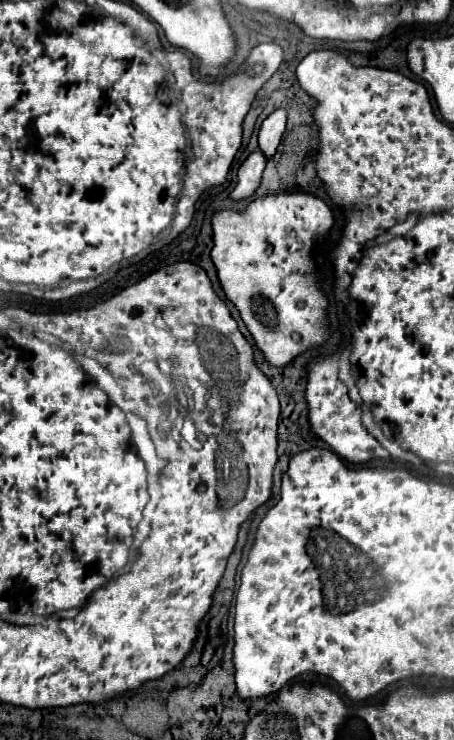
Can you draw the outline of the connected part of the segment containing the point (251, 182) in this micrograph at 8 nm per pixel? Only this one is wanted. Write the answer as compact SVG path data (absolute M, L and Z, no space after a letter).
M256 149L240 167L238 171L238 185L234 187L234 191L230 193L230 197L234 201L240 201L240 199L248 199L256 193L258 185L260 185L260 179L262 179L262 171L264 171L264 165L266 165L266 157L260 153L260 149Z

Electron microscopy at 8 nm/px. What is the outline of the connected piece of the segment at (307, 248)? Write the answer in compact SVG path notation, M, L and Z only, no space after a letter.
M278 193L278 195L266 195L266 197L260 197L260 199L254 199L248 209L244 213L236 213L236 211L218 211L214 213L212 217L212 227L214 227L214 249L212 249L212 261L216 265L216 271L218 271L218 279L222 283L222 289L226 293L226 297L236 305L236 309L240 311L240 317L242 321L246 323L248 331L252 333L258 349L264 353L264 357L270 361L270 365L274 367L284 367L288 365L296 355L308 351L310 347L314 345L320 345L326 341L328 333L326 333L326 315L324 315L324 309L328 307L328 301L324 297L324 293L320 291L318 287L318 275L316 275L316 265L314 265L314 259L312 259L312 249L314 245L324 239L330 231L334 223L334 217L332 217L332 211L330 207L320 201L320 199L314 199L312 195L308 193Z

